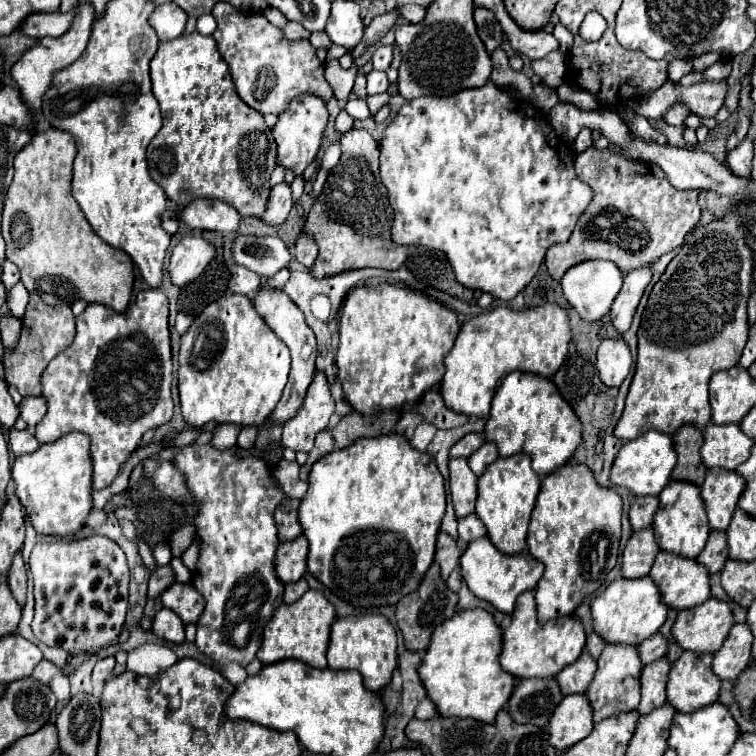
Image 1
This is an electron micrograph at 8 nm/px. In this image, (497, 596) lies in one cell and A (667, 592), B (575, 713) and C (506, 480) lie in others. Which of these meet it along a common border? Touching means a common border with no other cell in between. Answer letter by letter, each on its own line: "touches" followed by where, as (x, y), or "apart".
A: apart
B: apart
C: touches (503, 551)

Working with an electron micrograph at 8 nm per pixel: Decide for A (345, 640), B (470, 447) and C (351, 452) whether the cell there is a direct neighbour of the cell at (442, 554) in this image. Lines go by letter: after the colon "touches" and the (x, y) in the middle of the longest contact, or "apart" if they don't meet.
A: apart
B: apart
C: touches (435, 546)

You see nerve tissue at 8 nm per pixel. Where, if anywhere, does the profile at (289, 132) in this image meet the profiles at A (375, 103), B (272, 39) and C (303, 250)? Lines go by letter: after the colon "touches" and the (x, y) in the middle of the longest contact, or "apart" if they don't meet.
A: apart
B: touches (301, 94)
C: apart

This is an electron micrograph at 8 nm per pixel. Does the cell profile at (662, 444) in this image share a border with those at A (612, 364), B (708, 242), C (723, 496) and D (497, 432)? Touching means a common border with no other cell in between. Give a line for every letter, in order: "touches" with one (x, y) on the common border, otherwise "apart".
A: apart
B: touches (648, 431)
C: apart
D: apart

